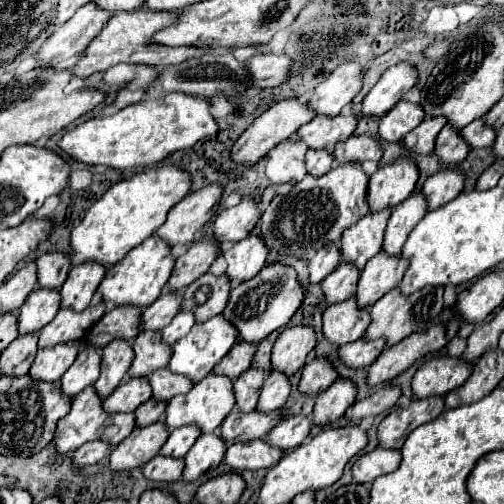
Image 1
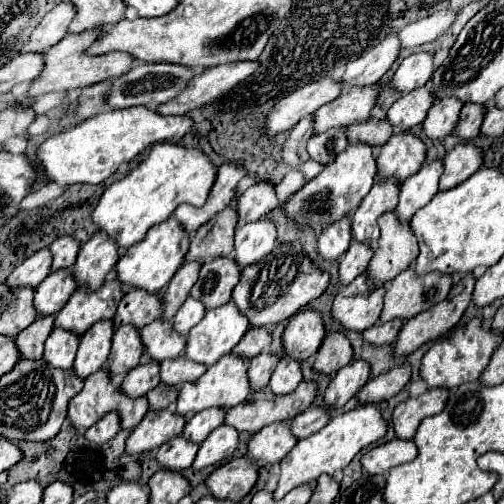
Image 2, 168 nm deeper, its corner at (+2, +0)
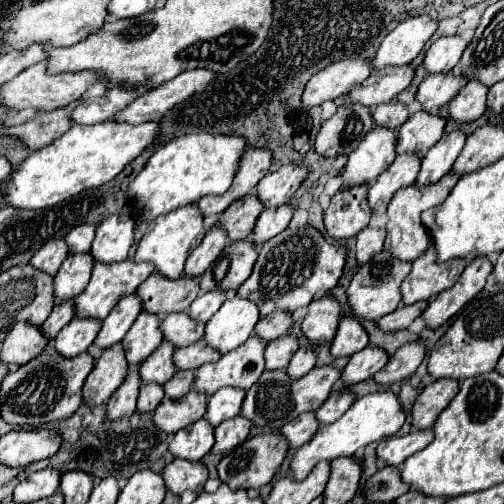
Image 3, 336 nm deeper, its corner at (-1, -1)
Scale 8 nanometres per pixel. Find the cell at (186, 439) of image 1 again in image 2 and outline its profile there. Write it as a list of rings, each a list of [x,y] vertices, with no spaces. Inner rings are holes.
[[[209,409],[209,411],[201,411],[197,415],[193,415],[187,423],[185,423],[185,429],[181,433],[181,437],[189,439],[191,443],[203,443],[205,437],[217,427],[223,423],[223,417],[225,417],[225,411],[221,409]]]

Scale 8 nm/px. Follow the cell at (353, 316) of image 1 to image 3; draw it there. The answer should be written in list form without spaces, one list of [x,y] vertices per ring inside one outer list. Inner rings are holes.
[[[388,250],[378,252],[368,264],[362,264],[360,270],[354,274],[350,288],[348,288],[348,300],[354,310],[354,316],[358,318],[368,318],[368,320],[378,320],[390,312],[394,312],[402,300],[400,296],[400,284],[404,276],[408,276],[412,264],[404,260],[396,260],[390,256]]]

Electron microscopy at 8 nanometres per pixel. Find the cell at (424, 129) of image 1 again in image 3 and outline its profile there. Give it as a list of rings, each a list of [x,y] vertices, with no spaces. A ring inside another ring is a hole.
[[[470,80],[458,94],[456,98],[450,100],[450,116],[464,124],[464,122],[474,122],[480,116],[488,112],[486,106],[486,94],[488,86],[486,84],[476,84],[476,80]]]

